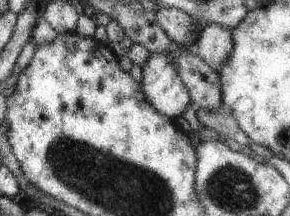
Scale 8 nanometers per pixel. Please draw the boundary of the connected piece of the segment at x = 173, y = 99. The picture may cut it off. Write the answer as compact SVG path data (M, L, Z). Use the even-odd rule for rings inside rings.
M150 54L141 69L144 97L158 113L177 123L193 101L176 68L164 54Z

